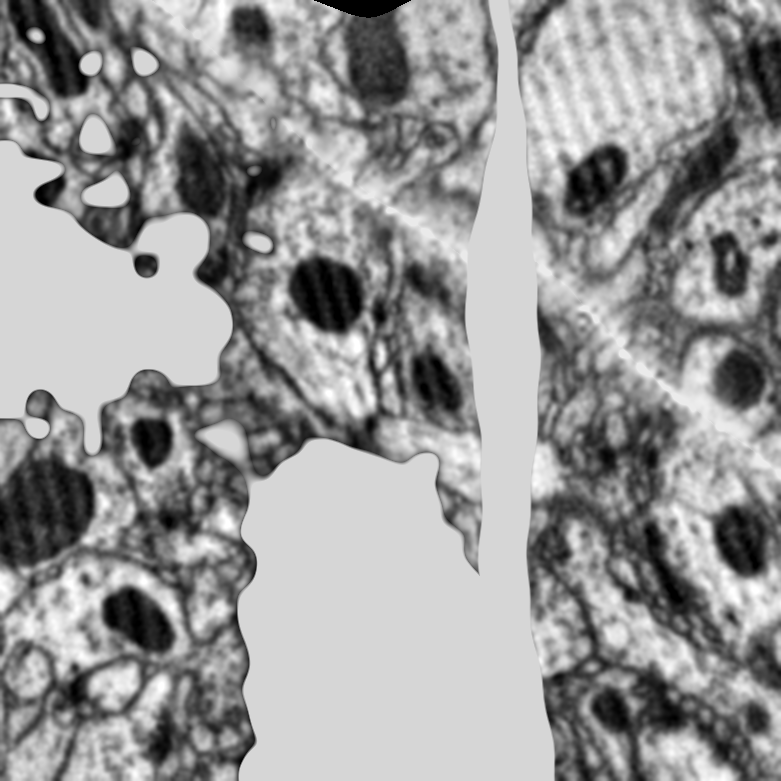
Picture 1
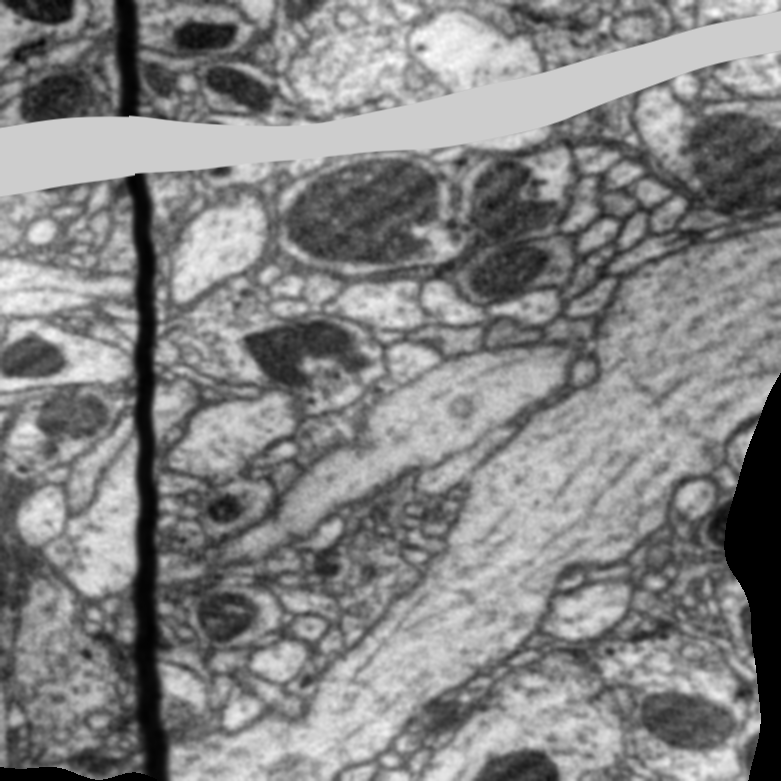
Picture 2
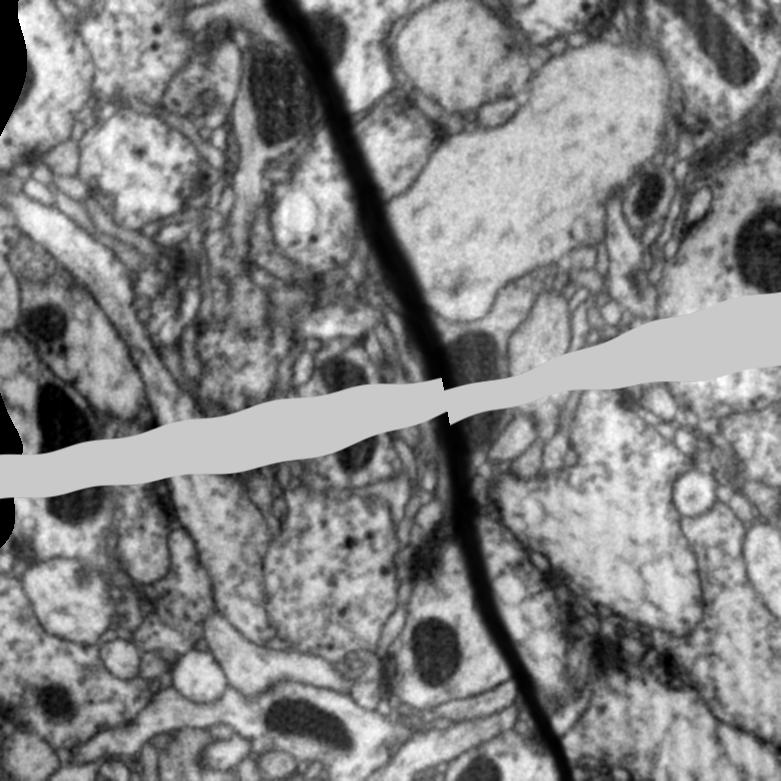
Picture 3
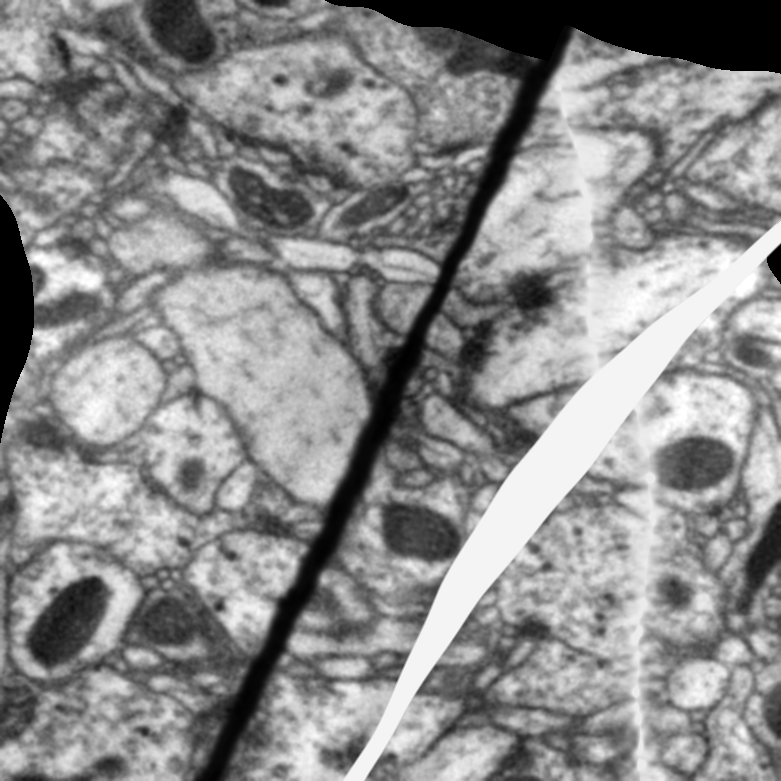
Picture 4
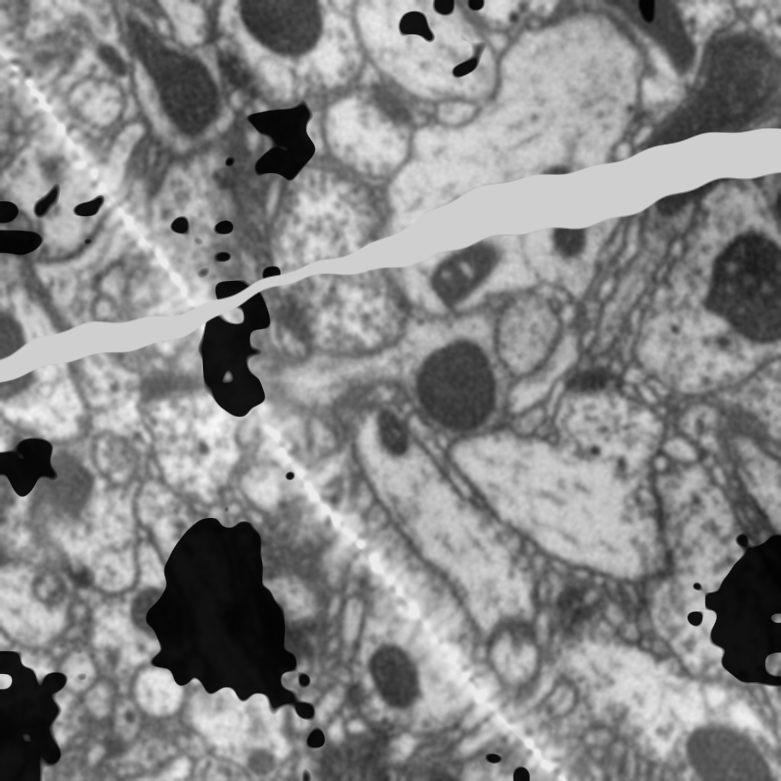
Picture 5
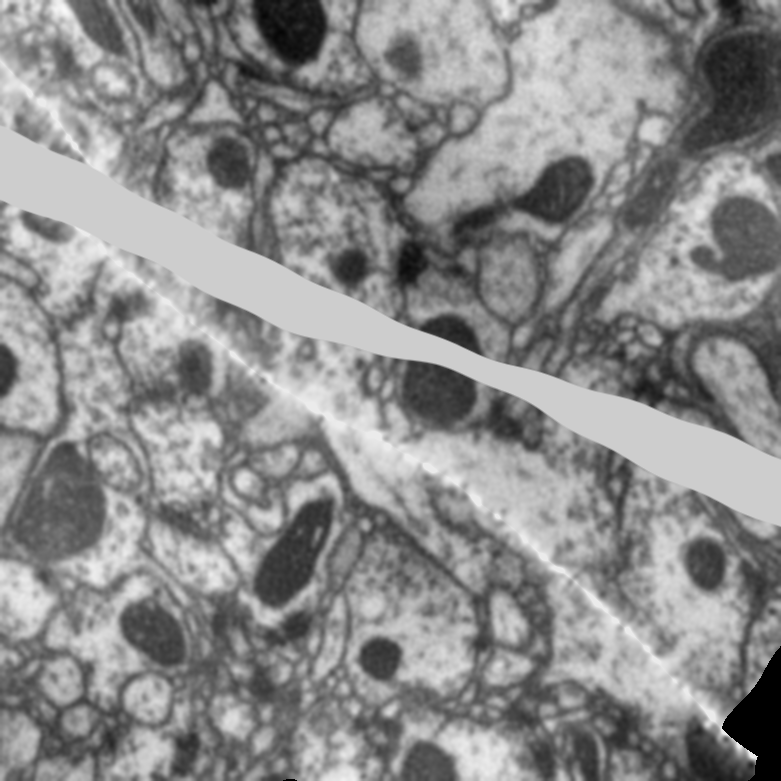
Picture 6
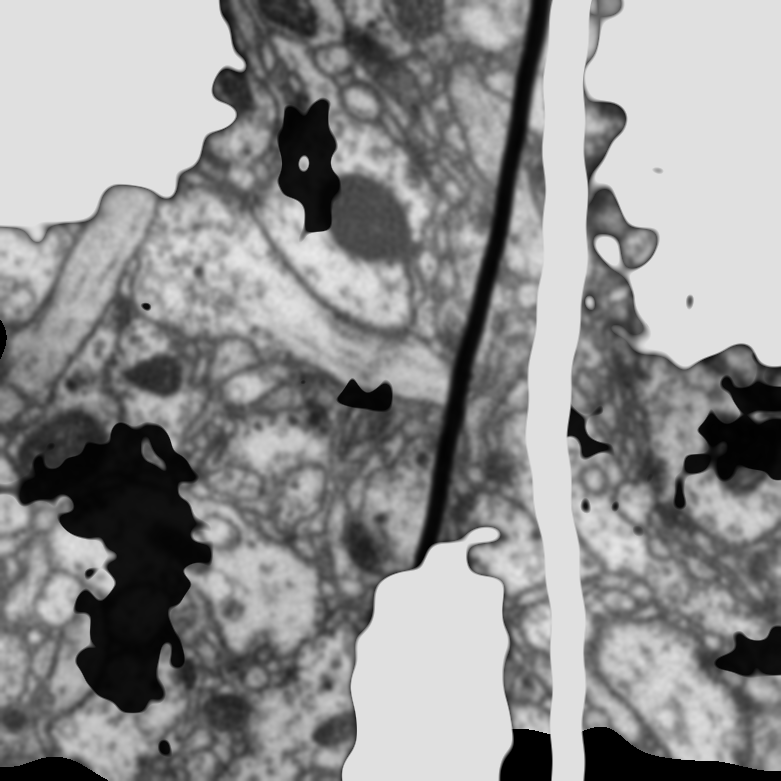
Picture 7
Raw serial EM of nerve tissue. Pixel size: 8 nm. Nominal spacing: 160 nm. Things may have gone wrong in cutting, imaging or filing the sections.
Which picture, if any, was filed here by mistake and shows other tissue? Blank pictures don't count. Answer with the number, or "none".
2

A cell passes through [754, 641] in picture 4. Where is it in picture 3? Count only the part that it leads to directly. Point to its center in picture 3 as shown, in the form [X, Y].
[221, 755]

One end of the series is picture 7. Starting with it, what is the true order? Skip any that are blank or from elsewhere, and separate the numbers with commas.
7, 1, 6, 5, 3, 4

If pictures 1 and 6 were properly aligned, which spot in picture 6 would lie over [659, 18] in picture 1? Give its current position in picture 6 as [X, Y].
[638, 14]

